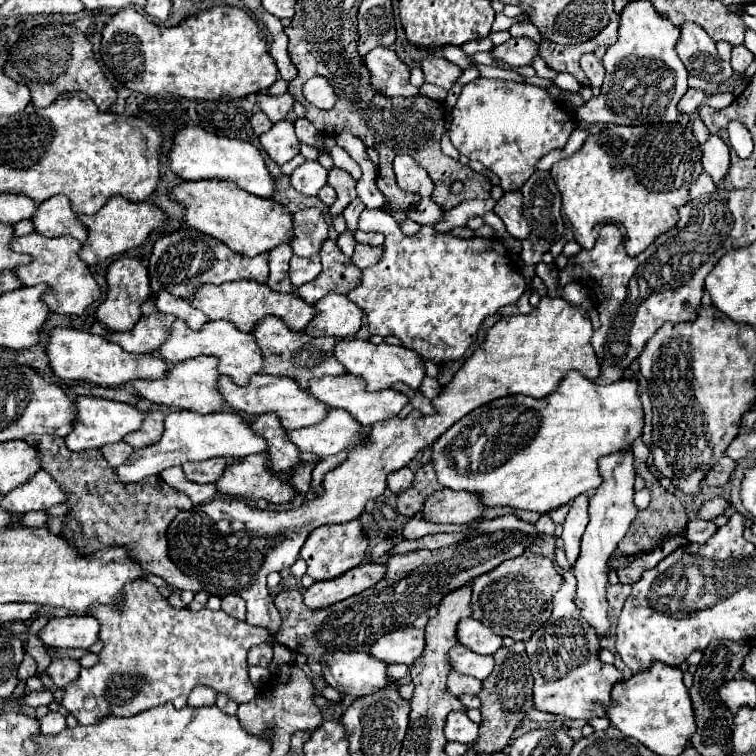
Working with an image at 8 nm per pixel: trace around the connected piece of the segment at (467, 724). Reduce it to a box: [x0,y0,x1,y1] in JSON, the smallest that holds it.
[444,711,478,745]

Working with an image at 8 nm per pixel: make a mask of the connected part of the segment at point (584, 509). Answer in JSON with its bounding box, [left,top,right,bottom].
[562,493,588,563]

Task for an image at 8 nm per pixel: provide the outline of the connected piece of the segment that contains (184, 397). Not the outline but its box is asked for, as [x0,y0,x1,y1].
[130,355,224,415]

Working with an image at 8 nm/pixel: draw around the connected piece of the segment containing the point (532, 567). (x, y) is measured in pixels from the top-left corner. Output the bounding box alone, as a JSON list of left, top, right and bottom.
[472,553,564,641]

